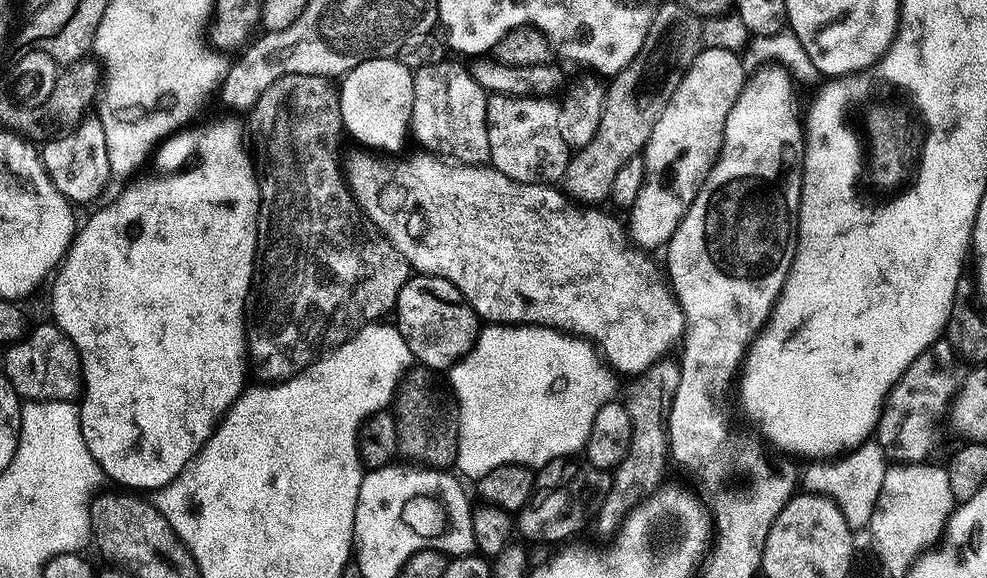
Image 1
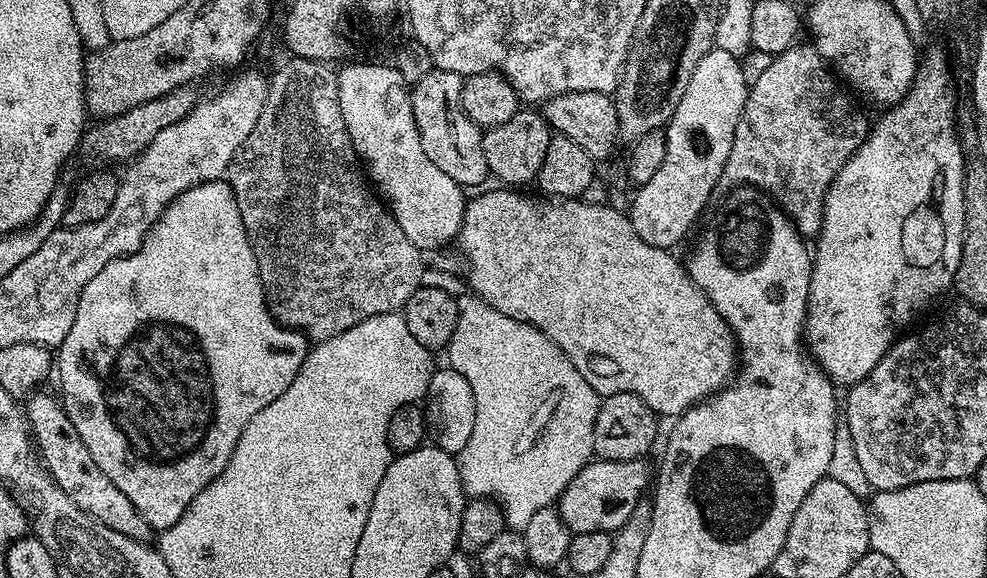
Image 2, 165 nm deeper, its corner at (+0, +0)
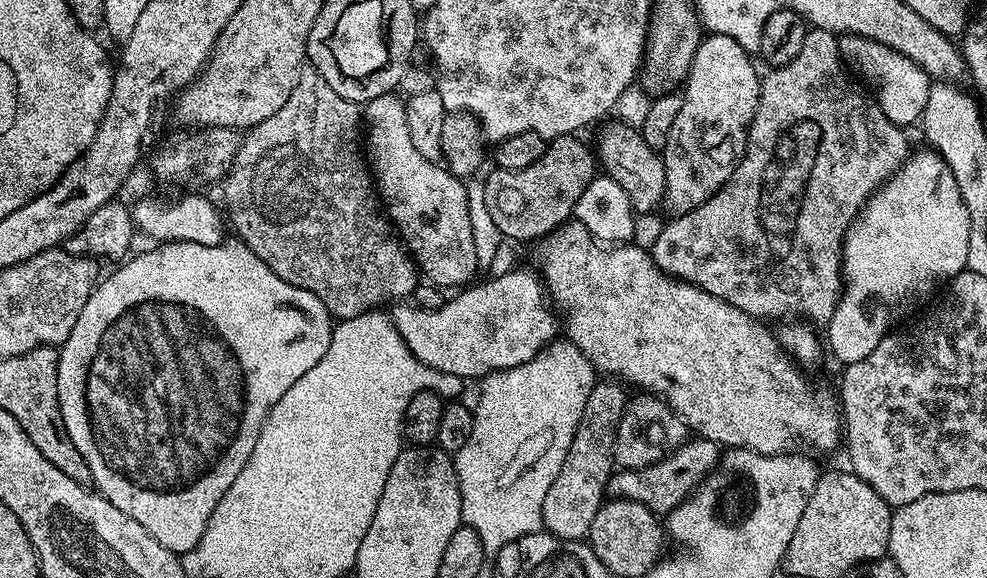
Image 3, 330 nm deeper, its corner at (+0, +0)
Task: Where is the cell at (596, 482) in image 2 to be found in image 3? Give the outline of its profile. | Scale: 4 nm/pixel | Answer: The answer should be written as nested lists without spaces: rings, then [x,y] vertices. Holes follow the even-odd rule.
[[[688,438],[676,447],[671,456],[664,456],[658,462],[639,470],[616,470],[608,480],[607,495],[613,500],[642,502],[651,512],[667,514],[688,499],[698,485],[719,465],[721,445],[703,438]]]

